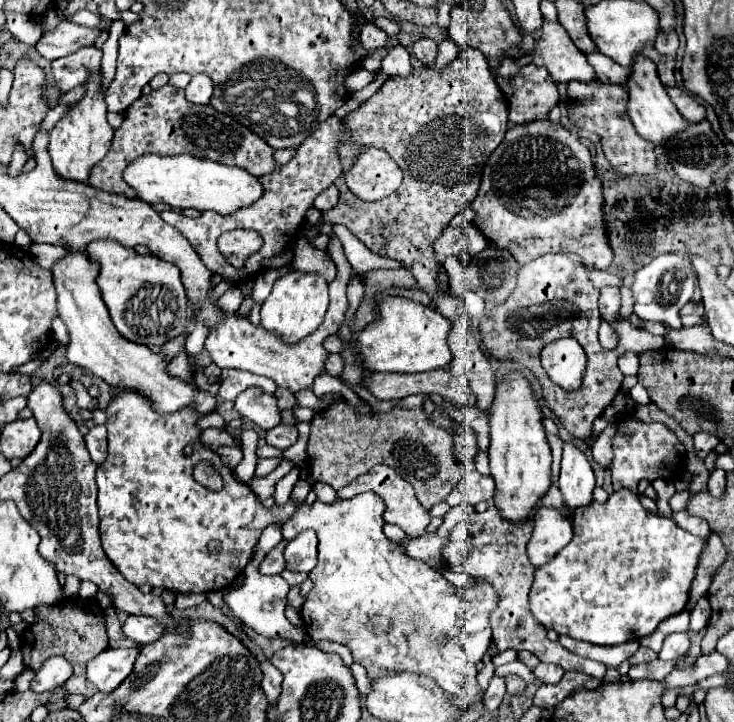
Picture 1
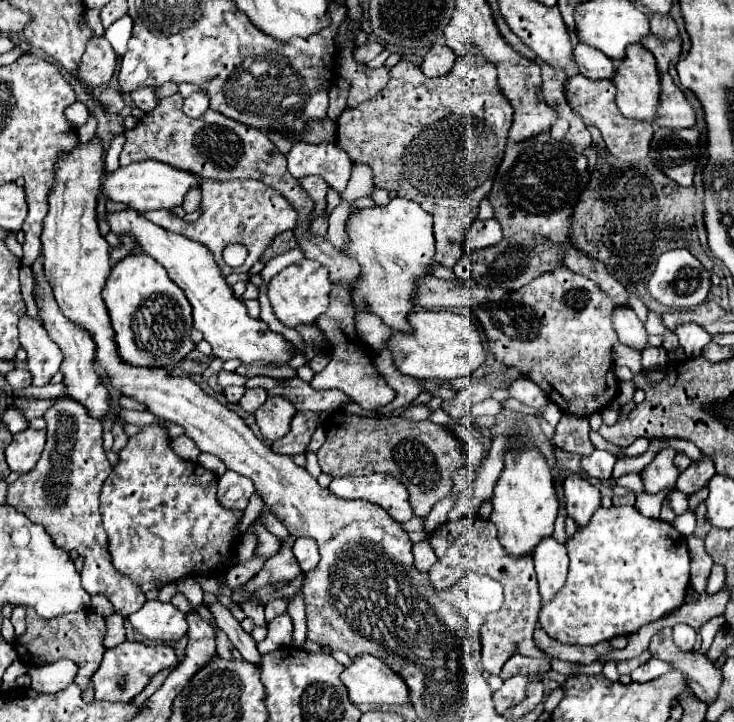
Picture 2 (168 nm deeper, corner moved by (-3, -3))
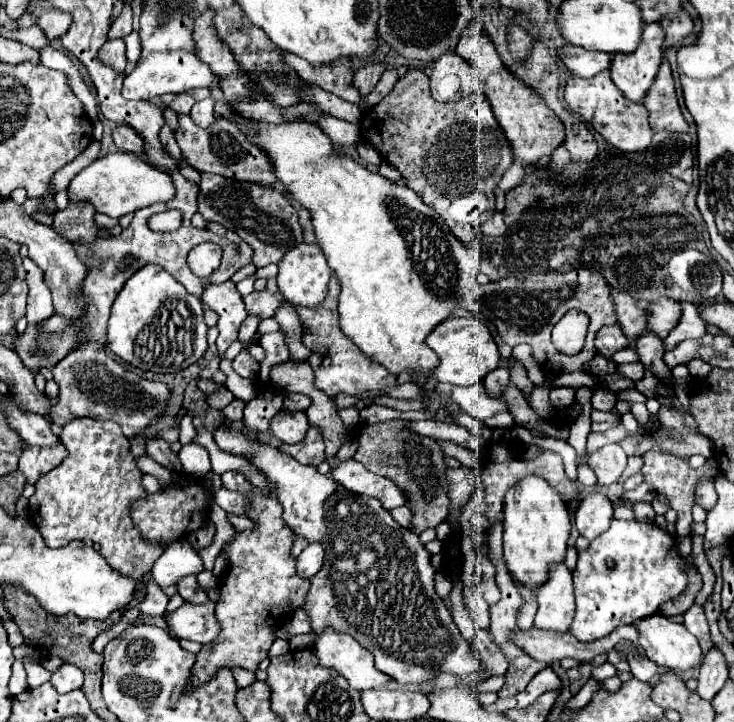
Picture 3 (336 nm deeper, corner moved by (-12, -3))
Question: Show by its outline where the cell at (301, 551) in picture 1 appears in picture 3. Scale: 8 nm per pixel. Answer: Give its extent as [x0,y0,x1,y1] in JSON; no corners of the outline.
[296,543,324,577]

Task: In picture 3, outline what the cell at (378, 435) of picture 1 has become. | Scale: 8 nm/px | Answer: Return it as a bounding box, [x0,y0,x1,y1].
[352,419,450,533]

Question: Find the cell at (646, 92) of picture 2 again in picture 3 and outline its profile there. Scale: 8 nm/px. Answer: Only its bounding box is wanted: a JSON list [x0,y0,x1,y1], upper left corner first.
[612,23,664,103]

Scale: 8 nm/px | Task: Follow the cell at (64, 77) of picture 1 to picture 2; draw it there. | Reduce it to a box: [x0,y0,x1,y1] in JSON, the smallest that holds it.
[79,37,117,87]

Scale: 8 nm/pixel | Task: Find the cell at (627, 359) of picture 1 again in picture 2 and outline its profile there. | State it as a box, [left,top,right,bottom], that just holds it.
[615,383,635,405]

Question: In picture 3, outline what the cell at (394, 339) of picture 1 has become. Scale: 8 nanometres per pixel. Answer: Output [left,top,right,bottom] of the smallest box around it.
[428,317,500,385]

